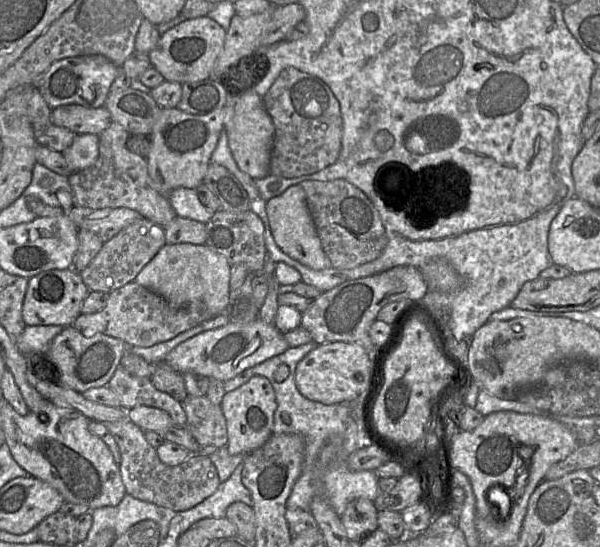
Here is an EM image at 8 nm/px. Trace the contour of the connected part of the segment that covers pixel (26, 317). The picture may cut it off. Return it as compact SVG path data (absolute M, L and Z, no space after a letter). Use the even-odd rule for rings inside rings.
M75 269L49 270L28 279L25 293L22 318L27 326L60 325L71 326L81 314L81 306L90 290L83 283Z

